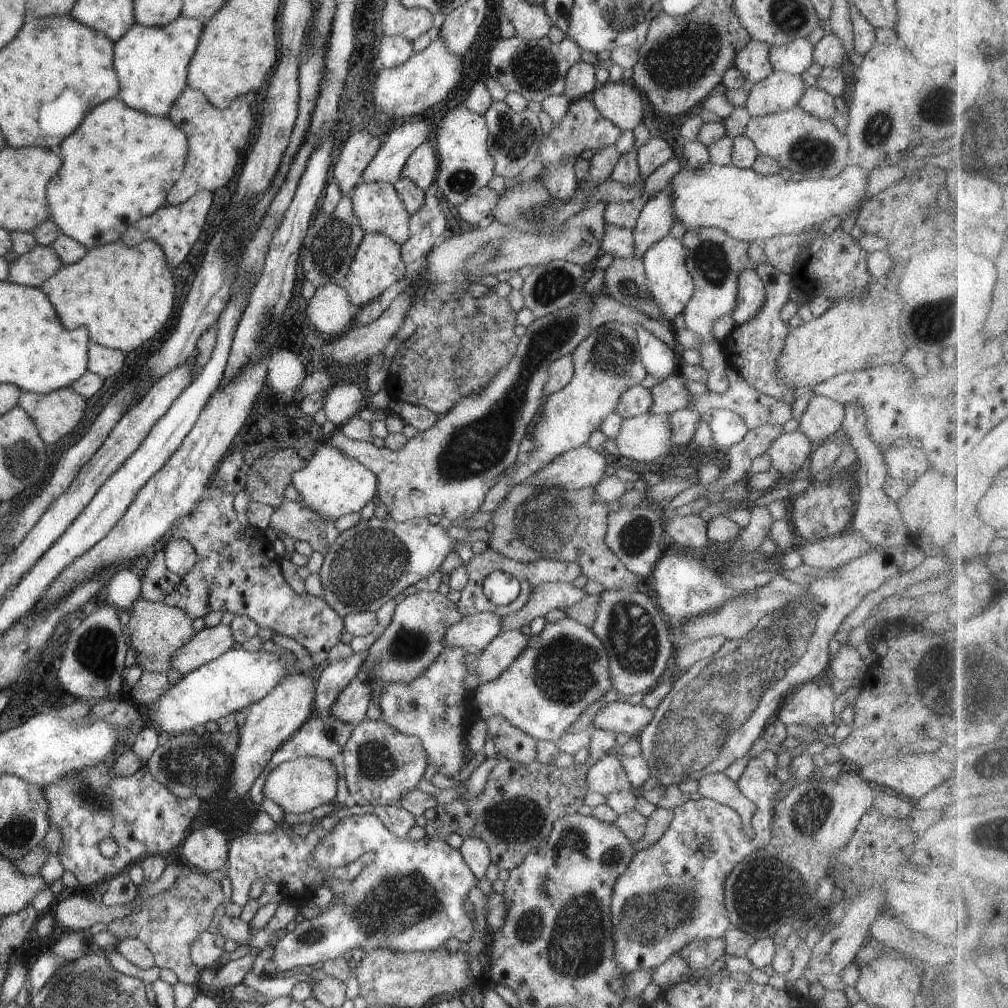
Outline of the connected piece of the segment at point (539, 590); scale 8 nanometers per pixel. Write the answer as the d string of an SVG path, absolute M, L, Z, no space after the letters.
M540 583L529 594L526 604L515 613L501 618L501 633L518 631L522 626L529 625L534 618L548 614L551 610L565 610L574 606L586 596L583 589L566 583Z

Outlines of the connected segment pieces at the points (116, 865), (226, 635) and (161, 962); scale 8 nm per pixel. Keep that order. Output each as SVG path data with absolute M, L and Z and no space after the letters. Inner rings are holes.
M120 697L100 699L92 704L86 720L88 723L110 723L118 734L117 747L98 764L69 772L44 787L49 801L49 823L61 829L61 854L58 853L61 865L65 871L70 870L84 888L106 880L104 876L116 877L144 854L156 856L174 850L187 837L192 820L200 812L202 800L196 795L180 797L170 792L165 784L152 776L146 765L125 777L113 771L115 761L133 747L137 731L143 724L132 700L126 702ZM104 838L114 838L119 846L111 859L104 857L98 849Z
M219 624L204 628L174 652L169 658L169 668L184 676L204 663L222 656L234 643L230 626Z
M186 866L185 869L186 876L176 879L170 889L156 894L152 899L140 899L136 895L134 902L139 910L134 910L126 918L109 922L106 928L118 942L124 939L141 940L153 954L158 969L173 970L177 980L184 984L198 984L202 970L192 962L190 947L201 932L208 930L216 908L224 900L224 894L219 881L211 880L192 867Z

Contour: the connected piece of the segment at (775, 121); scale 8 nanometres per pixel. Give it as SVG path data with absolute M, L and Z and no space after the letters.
M798 105L778 114L752 117L742 135L754 142L760 155L771 156L772 159L779 162L781 167L787 167L792 172L802 174L803 180L806 181L834 178L850 164L849 142L846 133L843 133L832 119L819 119Z

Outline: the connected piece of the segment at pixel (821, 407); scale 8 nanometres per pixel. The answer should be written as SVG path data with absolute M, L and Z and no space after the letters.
M814 395L798 418L799 431L815 446L834 438L845 420L845 406L824 395Z

